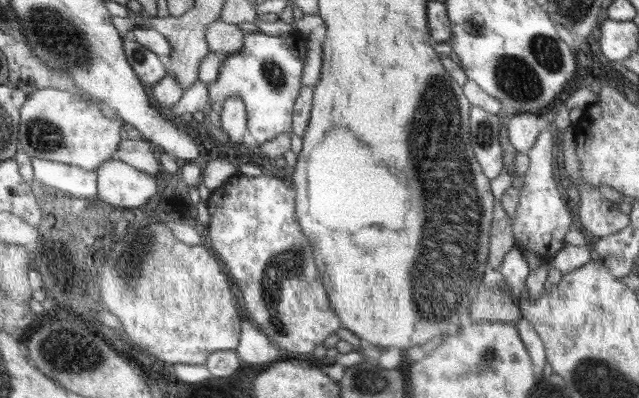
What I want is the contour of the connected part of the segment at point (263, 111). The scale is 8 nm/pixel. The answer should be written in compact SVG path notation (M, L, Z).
M260 31L246 33L242 48L229 54L221 64L219 77L208 84L210 102L239 96L247 112L247 131L258 145L277 139L292 126L292 108L300 92L300 74L306 58L306 40L300 32L288 36L271 36Z

